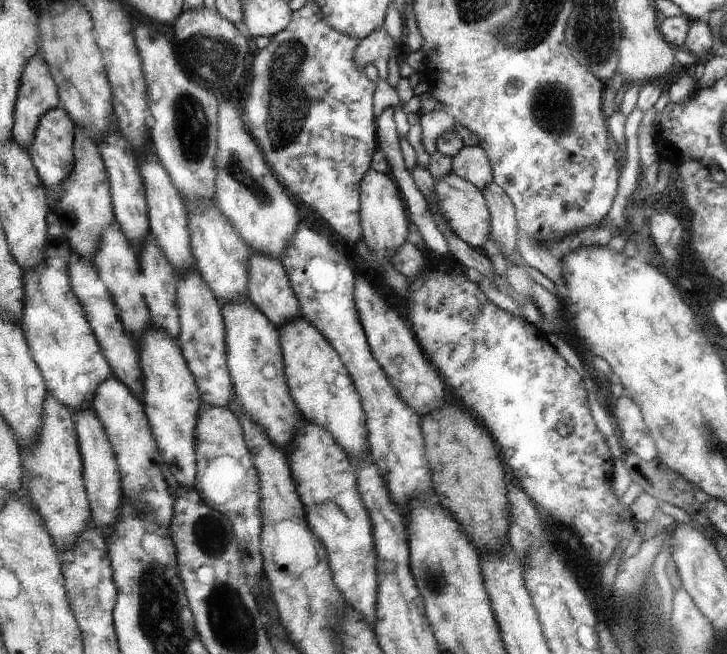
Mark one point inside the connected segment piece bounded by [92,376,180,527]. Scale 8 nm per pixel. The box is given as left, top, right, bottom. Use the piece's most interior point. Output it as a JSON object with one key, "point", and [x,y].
{"point":[148,483]}

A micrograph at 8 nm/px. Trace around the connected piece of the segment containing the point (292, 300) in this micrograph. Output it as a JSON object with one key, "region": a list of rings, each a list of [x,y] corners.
{"region":[[[254,250],[254,256],[250,256],[249,286],[250,302],[257,306],[271,320],[271,323],[280,326],[300,316],[300,301],[293,291],[292,282],[289,280],[288,272],[280,258]]]}

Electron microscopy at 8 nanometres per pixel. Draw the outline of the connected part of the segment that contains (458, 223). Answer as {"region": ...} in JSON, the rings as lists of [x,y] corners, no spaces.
{"region":[[[451,172],[450,174],[446,174],[442,180],[436,181],[434,194],[436,194],[436,198],[439,198],[439,211],[442,213],[442,216],[446,218],[451,229],[466,242],[466,244],[480,249],[480,246],[488,240],[488,234],[490,234],[491,212],[488,212],[489,208],[486,208],[487,200],[484,200],[485,196],[480,194],[478,187]]]}

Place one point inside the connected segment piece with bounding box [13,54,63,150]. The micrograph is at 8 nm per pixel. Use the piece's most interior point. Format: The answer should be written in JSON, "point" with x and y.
{"point":[40,94]}

